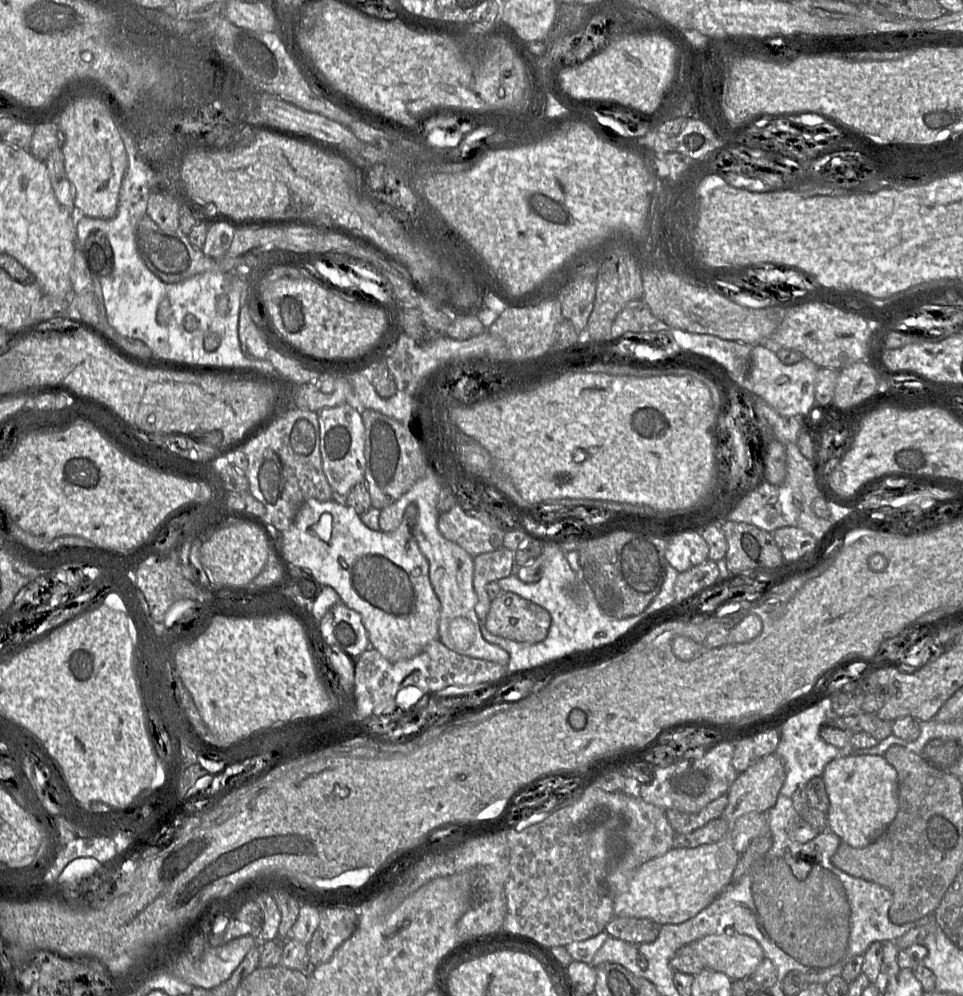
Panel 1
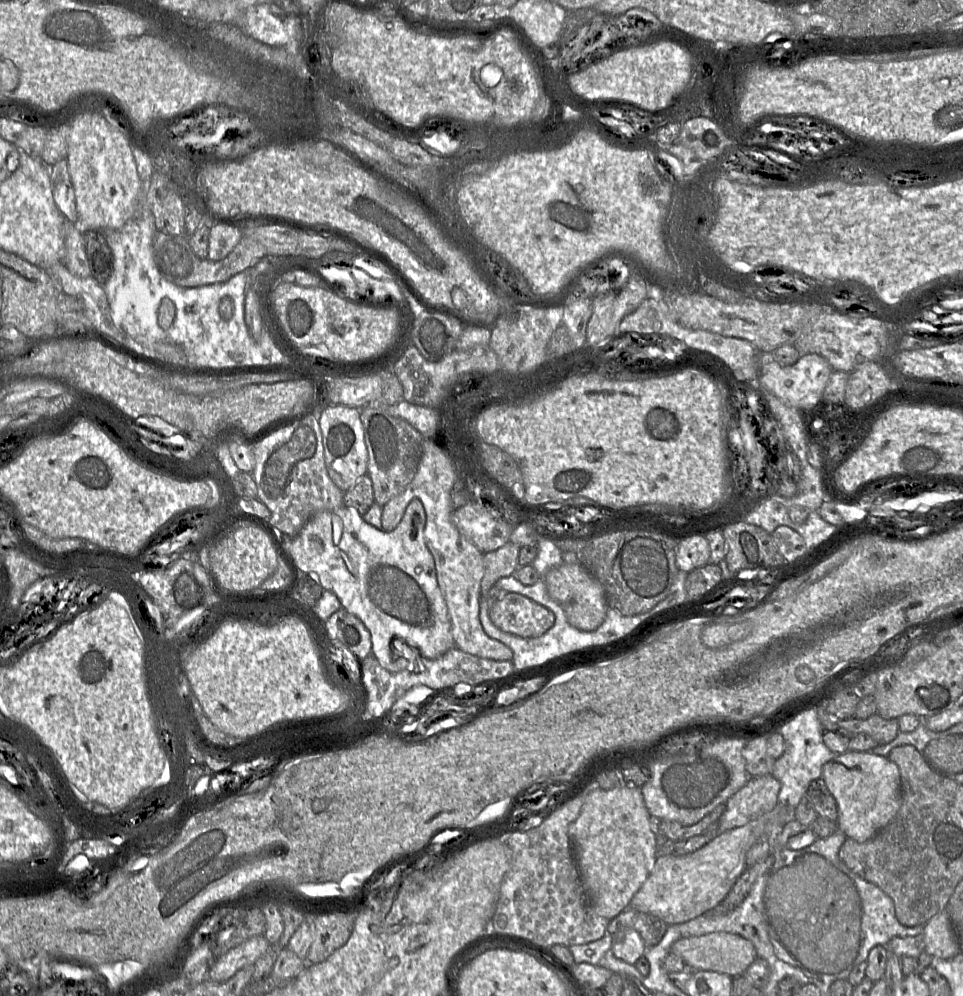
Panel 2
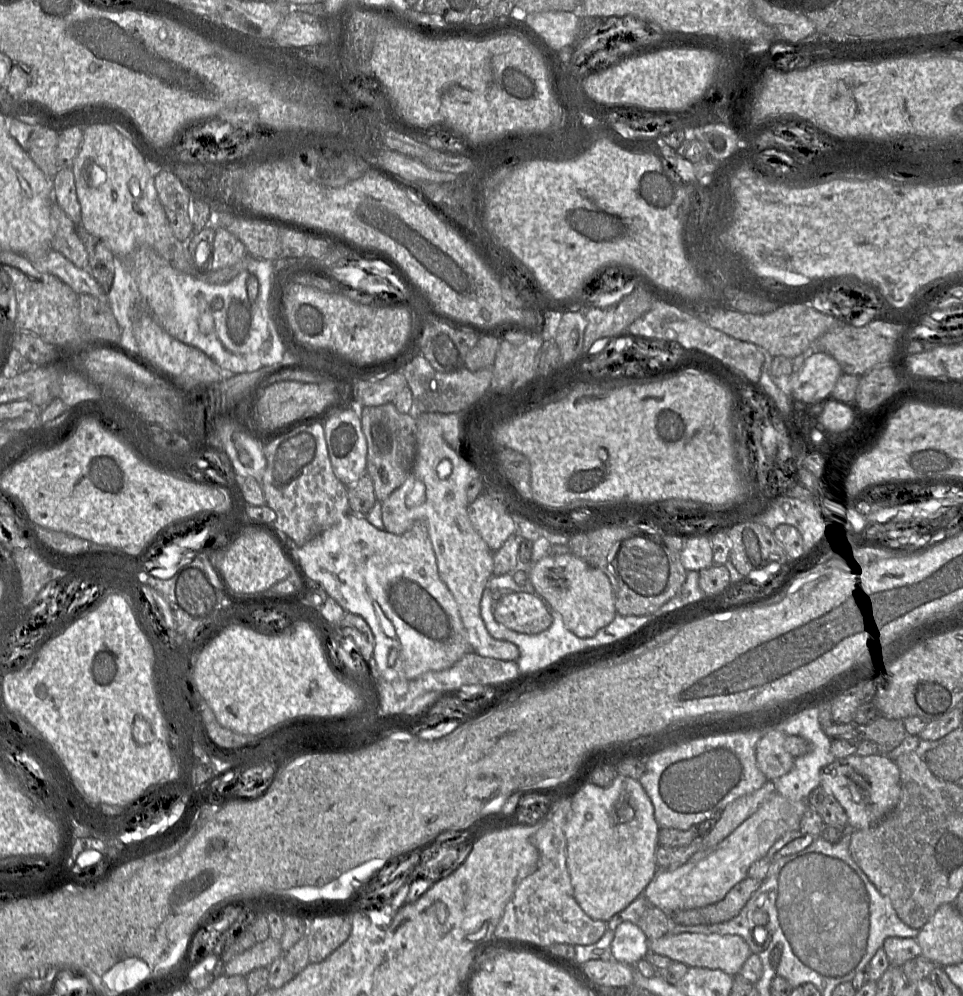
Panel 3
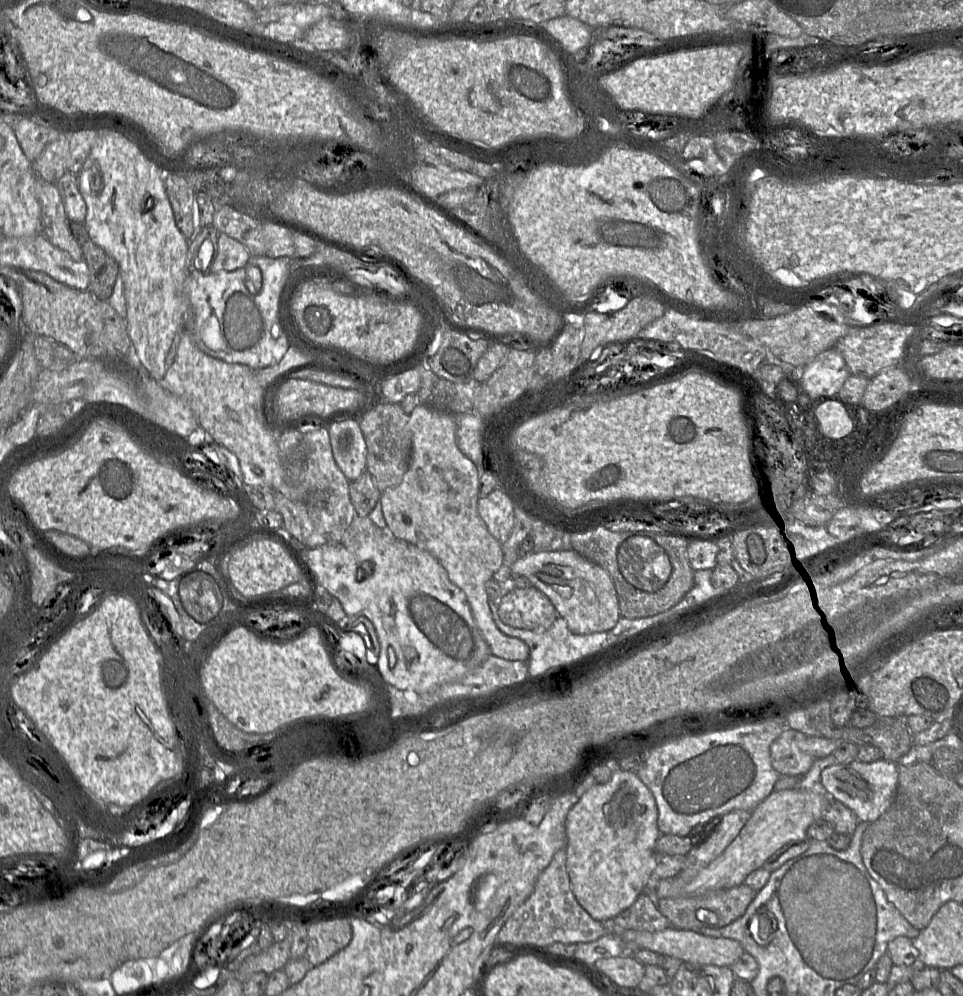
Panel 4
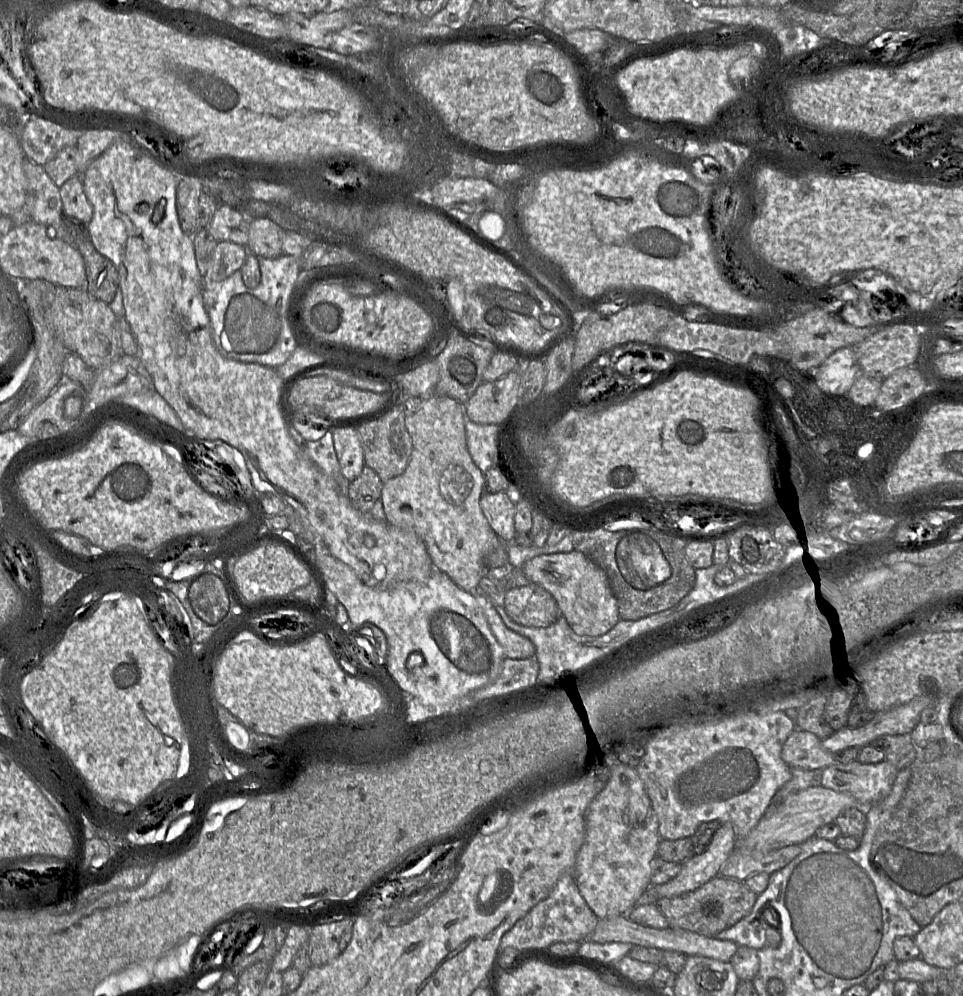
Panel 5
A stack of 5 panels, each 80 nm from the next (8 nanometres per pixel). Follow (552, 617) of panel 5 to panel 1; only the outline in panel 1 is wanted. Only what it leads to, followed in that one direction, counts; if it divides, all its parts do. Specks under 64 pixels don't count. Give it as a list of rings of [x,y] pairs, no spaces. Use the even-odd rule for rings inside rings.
[[[502,592],[491,601],[485,626],[495,636],[534,644],[547,637],[551,616],[546,609],[529,600],[511,592]]]

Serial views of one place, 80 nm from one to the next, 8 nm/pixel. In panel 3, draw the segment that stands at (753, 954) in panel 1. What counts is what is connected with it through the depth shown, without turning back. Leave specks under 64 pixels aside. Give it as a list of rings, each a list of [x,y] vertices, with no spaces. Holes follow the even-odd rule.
[[[699,933],[666,934],[659,939],[650,941],[649,951],[666,956],[687,967],[719,969],[733,977],[739,973],[744,962],[752,954],[746,941],[738,935]]]

